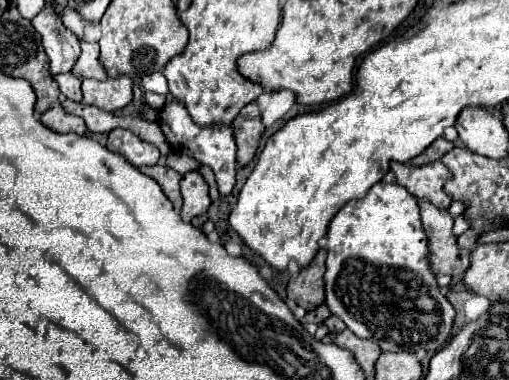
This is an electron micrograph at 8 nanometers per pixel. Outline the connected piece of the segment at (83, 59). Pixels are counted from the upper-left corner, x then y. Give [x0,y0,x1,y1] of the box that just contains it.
[71,40,107,80]

